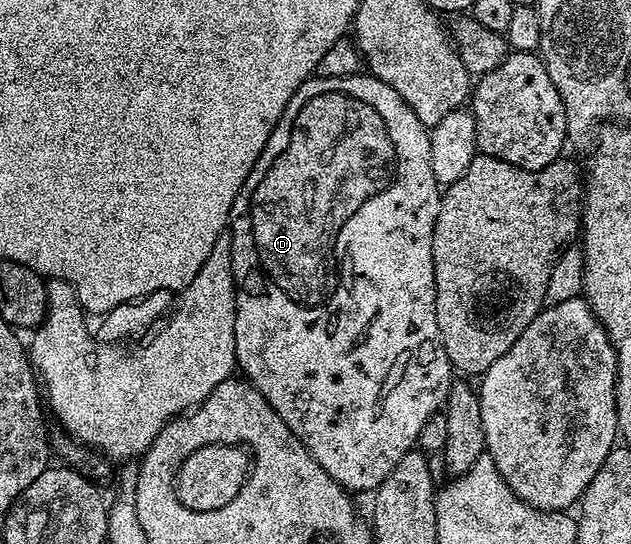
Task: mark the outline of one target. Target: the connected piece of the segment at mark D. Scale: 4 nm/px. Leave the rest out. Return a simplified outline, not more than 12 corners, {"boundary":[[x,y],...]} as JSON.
{"boundary":[[370,73],[231,209],[235,361],[348,492],[444,409],[441,187]]}

